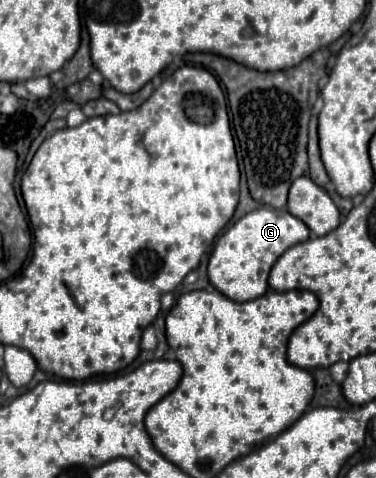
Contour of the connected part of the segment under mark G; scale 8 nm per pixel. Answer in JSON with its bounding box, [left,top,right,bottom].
[208,208,308,302]

